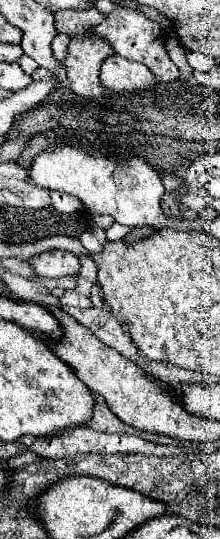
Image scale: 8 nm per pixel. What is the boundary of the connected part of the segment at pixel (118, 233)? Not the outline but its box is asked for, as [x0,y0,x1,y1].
[106,222,130,240]

